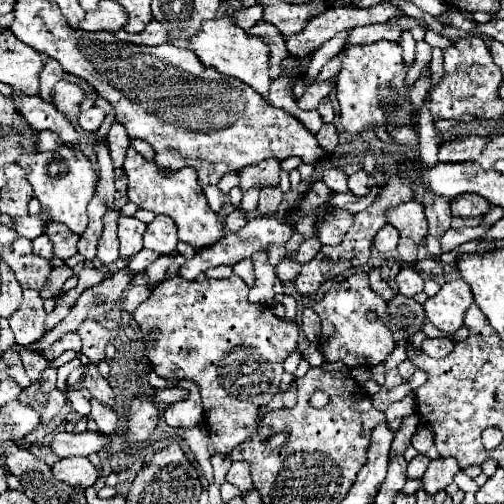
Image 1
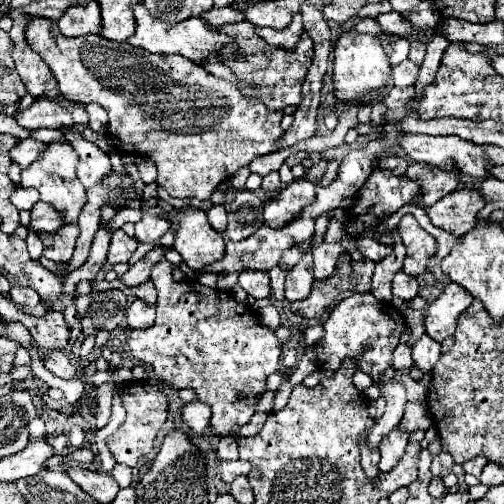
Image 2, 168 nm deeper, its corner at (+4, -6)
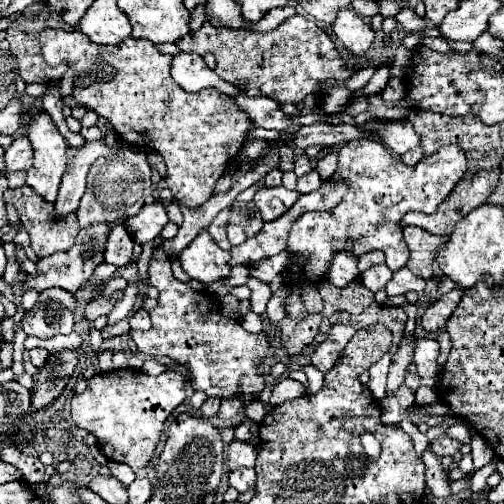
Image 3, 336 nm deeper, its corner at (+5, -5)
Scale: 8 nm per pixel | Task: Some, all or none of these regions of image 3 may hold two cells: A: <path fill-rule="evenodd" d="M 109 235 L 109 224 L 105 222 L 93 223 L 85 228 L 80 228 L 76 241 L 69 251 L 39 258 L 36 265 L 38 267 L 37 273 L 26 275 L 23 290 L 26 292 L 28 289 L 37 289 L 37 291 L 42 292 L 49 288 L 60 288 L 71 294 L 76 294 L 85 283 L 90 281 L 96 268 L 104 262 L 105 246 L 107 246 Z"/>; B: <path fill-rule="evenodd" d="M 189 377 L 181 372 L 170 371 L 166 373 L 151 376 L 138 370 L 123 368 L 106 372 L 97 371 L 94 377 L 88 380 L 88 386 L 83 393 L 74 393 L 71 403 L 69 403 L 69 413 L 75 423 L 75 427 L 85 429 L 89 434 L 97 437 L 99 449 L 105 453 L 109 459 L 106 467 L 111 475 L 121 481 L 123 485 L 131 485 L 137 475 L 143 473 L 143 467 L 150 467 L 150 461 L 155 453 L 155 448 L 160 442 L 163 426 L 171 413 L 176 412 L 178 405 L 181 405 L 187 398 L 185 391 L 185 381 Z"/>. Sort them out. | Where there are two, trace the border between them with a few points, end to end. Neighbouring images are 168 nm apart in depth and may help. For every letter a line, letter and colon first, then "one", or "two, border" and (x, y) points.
A: one
B: two, border (109, 460), (125, 463), (137, 474)

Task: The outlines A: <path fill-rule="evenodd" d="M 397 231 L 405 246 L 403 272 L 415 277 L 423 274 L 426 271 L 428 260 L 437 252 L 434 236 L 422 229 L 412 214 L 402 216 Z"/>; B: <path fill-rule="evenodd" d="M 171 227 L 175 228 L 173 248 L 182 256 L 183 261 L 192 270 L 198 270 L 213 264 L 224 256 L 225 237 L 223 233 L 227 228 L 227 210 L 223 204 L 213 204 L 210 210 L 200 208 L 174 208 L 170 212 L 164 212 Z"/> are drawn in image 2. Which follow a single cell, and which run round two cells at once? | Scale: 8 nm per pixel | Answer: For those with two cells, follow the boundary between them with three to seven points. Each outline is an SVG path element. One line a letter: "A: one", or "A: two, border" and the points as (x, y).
A: one
B: two, border (206, 211), (209, 223), (222, 233)

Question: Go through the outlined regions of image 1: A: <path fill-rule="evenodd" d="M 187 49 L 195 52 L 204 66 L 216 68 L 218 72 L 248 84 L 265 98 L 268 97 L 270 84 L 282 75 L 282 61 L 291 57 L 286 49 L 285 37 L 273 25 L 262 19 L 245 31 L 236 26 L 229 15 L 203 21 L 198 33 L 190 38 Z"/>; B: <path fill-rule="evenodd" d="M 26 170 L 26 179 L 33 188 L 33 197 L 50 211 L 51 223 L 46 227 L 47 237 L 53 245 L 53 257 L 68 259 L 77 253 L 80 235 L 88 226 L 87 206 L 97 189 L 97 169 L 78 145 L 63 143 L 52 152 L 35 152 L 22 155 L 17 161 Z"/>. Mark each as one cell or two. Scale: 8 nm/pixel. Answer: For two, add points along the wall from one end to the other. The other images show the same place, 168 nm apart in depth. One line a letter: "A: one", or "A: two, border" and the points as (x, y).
A: two, border (245, 33), (259, 37), (265, 43), (268, 51), (268, 74), (272, 80)
B: two, border (51, 222), (61, 222), (79, 235)

